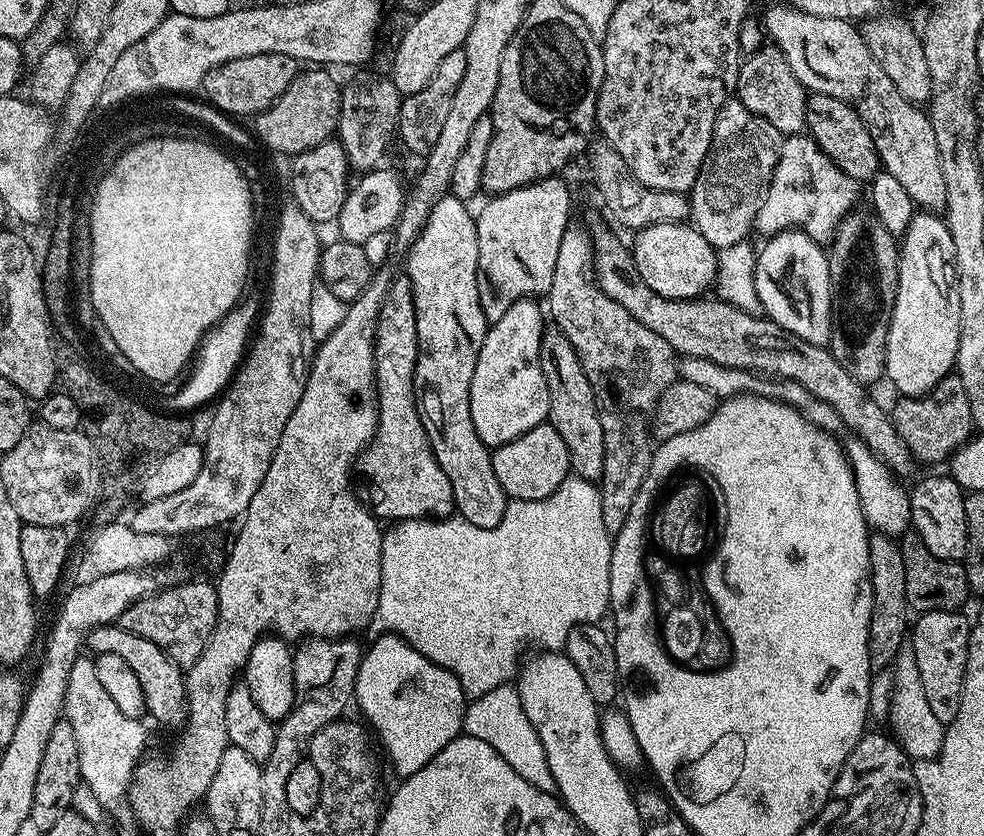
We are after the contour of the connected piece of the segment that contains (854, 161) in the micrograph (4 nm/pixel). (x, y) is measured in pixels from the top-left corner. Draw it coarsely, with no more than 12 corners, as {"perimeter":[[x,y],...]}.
{"perimeter":[[811,93],[804,126],[857,182],[881,171],[870,130],[846,102]]}

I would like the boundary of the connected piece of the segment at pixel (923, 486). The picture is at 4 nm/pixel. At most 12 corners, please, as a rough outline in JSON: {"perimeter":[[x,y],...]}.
{"perimeter":[[924,476],[908,497],[911,531],[943,560],[966,554],[965,489]]}

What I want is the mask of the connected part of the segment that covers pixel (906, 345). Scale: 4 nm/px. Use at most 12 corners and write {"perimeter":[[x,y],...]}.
{"perimeter":[[920,210],[898,244],[884,370],[924,396],[956,367],[954,238]]}

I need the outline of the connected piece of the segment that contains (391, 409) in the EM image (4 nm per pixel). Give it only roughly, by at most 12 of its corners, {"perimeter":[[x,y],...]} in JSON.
{"perimeter":[[412,280],[376,323],[378,427],[354,465],[384,522],[448,518],[414,390]]}

